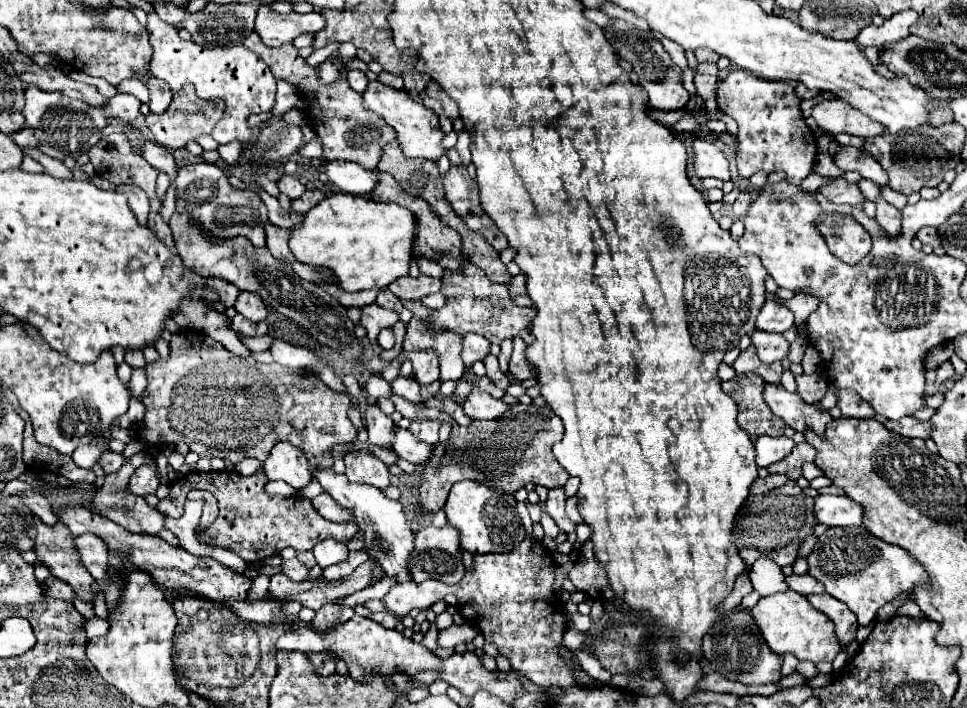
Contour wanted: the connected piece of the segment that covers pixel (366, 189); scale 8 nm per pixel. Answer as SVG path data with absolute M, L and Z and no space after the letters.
M328 162L326 174L338 190L356 196L370 196L372 190L378 186L380 170L366 170L358 162Z

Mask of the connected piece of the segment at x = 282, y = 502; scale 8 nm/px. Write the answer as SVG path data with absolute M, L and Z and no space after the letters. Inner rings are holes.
M262 468L258 472L254 472L252 476L240 476L238 472L190 472L182 478L176 478L170 484L170 496L166 500L160 502L160 510L168 516L180 516L182 512L182 494L186 496L186 492L190 488L200 488L200 490L208 490L216 496L216 500L220 500L220 518L204 532L202 542L208 542L212 546L222 546L222 548L230 548L232 552L236 552L238 556L246 556L248 564L256 564L262 562L270 556L276 556L280 550L284 548L294 548L300 562L308 568L312 568L316 564L312 548L326 540L326 538L334 538L338 542L348 542L354 534L356 534L356 524L354 522L344 522L344 524L336 524L330 522L326 518L322 518L310 500L298 496L292 498L284 498L284 496L270 496L264 488L268 478L266 474L262 474Z

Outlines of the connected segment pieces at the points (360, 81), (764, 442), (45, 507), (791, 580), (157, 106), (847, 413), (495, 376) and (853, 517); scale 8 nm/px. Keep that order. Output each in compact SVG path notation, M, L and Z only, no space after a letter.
M350 70L348 72L348 84L356 90L356 92L364 92L366 90L366 86L368 86L368 78L366 78L366 74L364 72L360 72L360 70Z
M760 436L754 446L756 446L756 464L768 468L770 464L784 460L792 452L794 442L792 438L786 438L786 436L780 436L780 438Z
M20 492L20 494L22 494L22 502L24 502L46 526L56 526L58 516L56 516L56 512L52 510L50 502L48 502L42 494L38 494L38 492Z
M792 574L786 578L786 582L798 594L822 594L824 592L824 586L816 578L812 578L810 574L804 574L804 576Z
M148 78L148 90L150 90L150 112L152 114L162 114L166 112L166 108L172 102L172 92L170 86L162 80L156 78Z
M842 390L838 394L838 408L844 418L874 418L876 414L866 400L854 394L854 390Z
M488 354L488 356L484 358L484 364L486 364L488 378L490 378L500 390L506 390L508 384L510 384L510 378L508 378L508 374L504 374L504 372L500 370L500 366L498 366L498 358L492 356L492 354Z
M818 496L814 512L820 524L826 526L862 526L864 510L848 496Z

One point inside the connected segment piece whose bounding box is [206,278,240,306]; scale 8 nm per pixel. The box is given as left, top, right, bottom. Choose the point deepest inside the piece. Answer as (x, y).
(228, 292)

